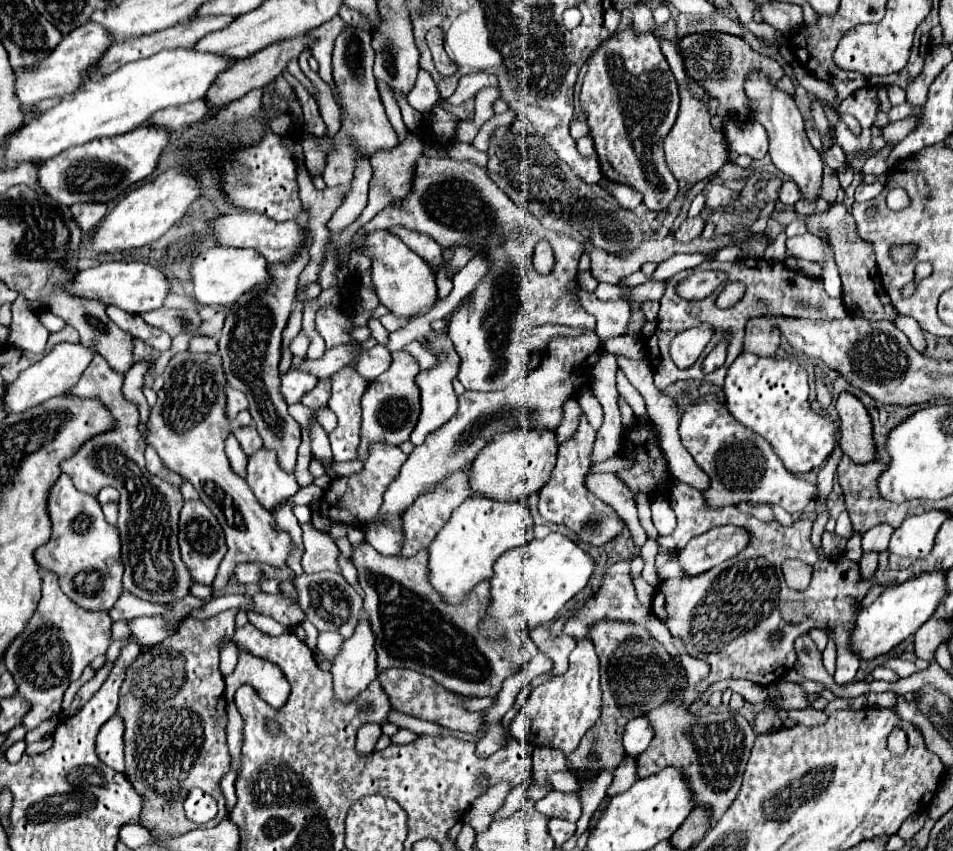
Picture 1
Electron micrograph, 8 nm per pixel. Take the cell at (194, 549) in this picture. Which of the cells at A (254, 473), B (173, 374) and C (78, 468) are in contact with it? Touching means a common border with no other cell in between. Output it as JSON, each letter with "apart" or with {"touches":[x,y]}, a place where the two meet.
{"A":"apart","B":{"touches":[223,534]},"C":{"touches":[178,545]}}

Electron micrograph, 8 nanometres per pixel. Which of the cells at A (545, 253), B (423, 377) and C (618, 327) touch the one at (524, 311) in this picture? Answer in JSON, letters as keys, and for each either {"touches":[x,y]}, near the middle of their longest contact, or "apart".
{"A":{"touches":[553,255]},"B":{"touches":[456,351]},"C":{"touches":[586,310]}}

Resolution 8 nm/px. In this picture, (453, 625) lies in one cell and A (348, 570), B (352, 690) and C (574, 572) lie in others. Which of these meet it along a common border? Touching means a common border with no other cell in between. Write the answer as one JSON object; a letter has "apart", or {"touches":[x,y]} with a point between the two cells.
{"A":{"touches":[357,575]},"B":{"touches":[373,643]},"C":{"touches":[486,617]}}

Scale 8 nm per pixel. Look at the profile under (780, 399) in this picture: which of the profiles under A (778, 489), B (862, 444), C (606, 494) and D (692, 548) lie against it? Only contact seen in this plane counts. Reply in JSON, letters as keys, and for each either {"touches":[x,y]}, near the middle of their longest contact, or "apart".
{"A":{"touches":[760,435]},"B":{"touches":[838,424]},"C":"apart","D":"apart"}

